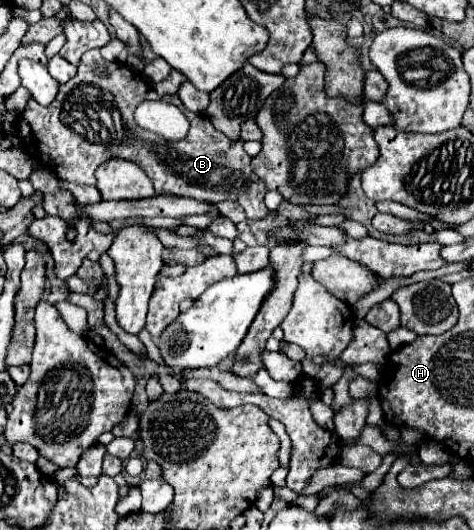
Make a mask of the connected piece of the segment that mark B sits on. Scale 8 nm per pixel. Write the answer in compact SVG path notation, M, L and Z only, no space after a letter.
M100 49L82 55L76 77L60 85L60 91L50 105L44 107L34 99L28 101L20 115L18 135L32 157L54 169L64 181L80 185L96 185L96 167L112 157L120 157L140 165L152 179L158 195L186 195L206 203L232 199L244 207L248 219L266 217L270 213L264 205L264 181L252 173L250 157L242 149L242 141L232 141L216 131L206 115L188 111L178 95L168 95L168 103L180 107L188 117L188 135L180 141L156 137L136 125L134 109L150 97L158 99L158 93L154 89L150 91L144 77L138 71L132 71L126 63L110 63L110 77L94 75L94 63L104 63Z

